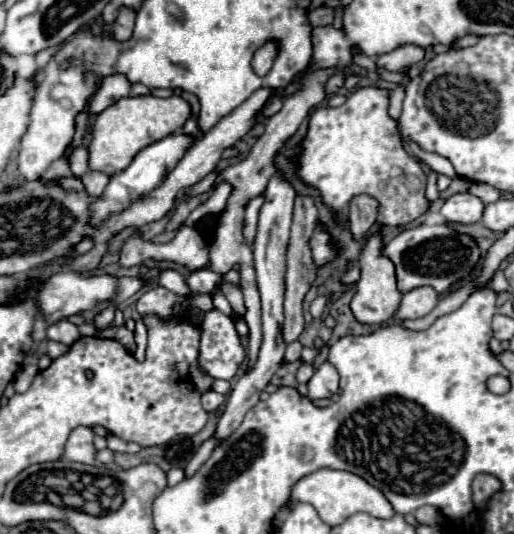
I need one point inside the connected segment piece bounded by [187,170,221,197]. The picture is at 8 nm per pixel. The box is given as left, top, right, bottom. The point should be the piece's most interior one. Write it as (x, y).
(206, 184)

